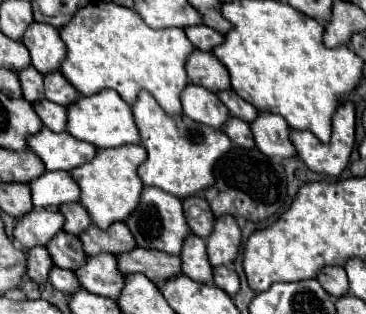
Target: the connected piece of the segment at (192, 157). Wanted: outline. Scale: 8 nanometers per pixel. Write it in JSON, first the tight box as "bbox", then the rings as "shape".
{"bbox":[131,92,233,198],"shape":[[[141,92],[131,110],[141,132],[141,146],[147,150],[147,160],[139,166],[139,178],[145,186],[161,188],[177,198],[189,198],[215,184],[215,160],[233,148],[233,142],[221,130],[197,124],[187,116],[167,116],[149,92]]]}

